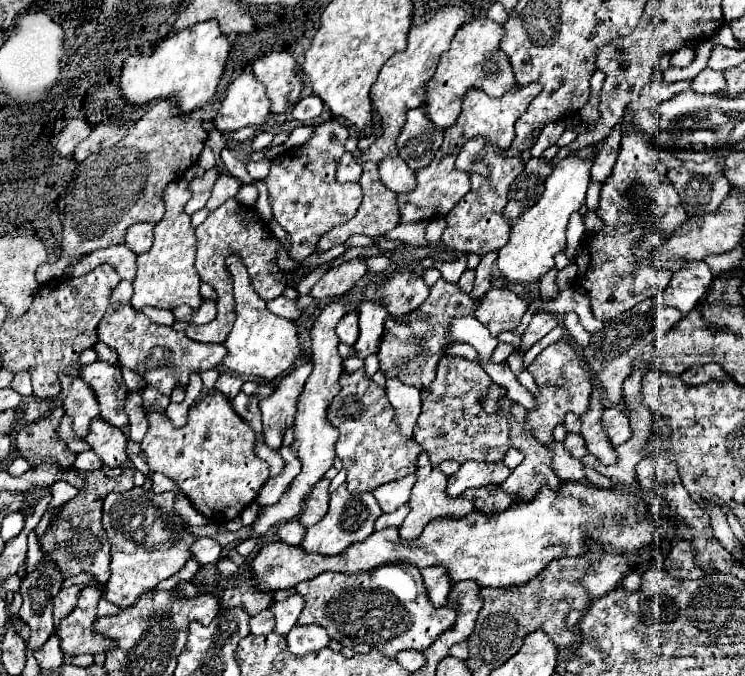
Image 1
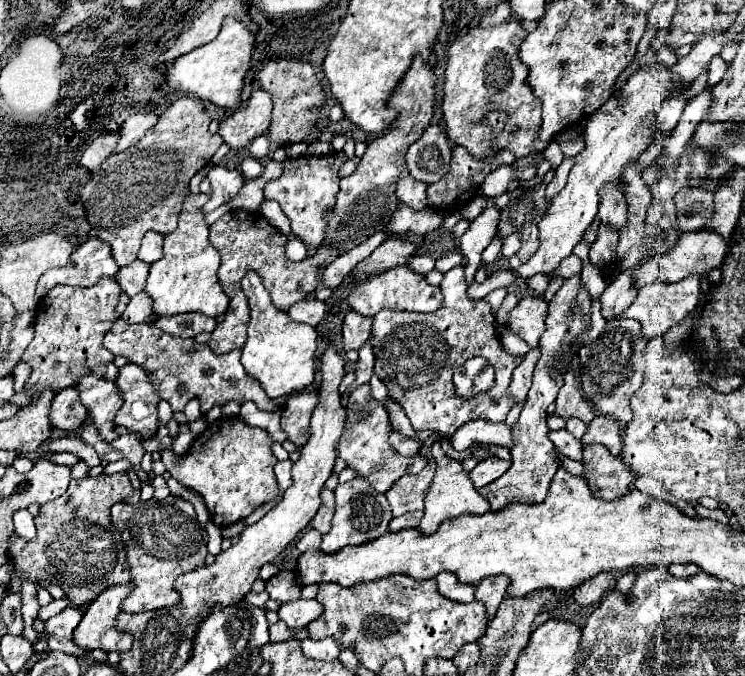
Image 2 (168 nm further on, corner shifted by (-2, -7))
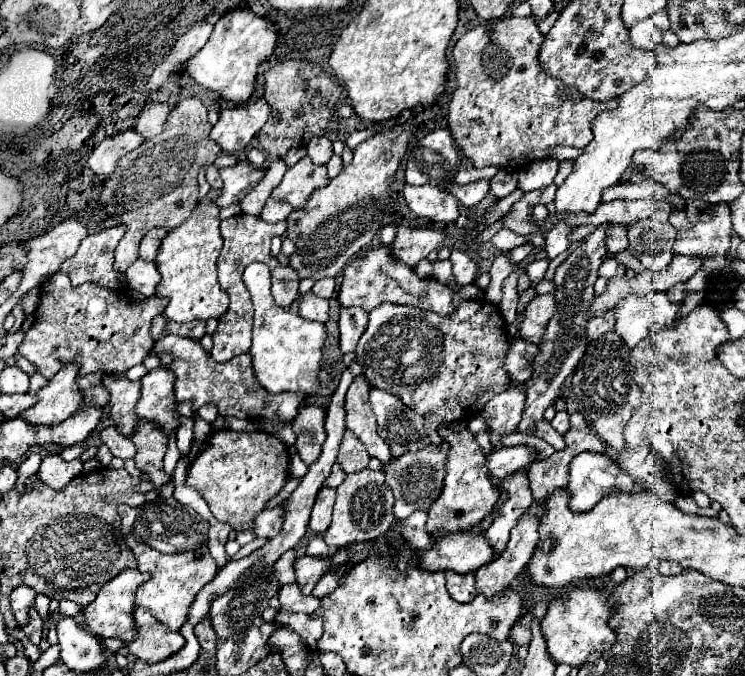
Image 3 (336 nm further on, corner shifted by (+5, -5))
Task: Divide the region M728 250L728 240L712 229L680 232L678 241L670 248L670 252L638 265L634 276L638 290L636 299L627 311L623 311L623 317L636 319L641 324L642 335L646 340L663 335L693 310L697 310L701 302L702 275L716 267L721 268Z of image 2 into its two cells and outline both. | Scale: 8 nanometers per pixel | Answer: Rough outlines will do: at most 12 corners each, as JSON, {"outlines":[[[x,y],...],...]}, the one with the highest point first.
{"outlines":[[[712,229],[680,232],[670,252],[640,263],[637,290],[721,268],[729,250]],[[702,276],[653,282],[623,311],[645,339],[663,335],[701,302]]]}

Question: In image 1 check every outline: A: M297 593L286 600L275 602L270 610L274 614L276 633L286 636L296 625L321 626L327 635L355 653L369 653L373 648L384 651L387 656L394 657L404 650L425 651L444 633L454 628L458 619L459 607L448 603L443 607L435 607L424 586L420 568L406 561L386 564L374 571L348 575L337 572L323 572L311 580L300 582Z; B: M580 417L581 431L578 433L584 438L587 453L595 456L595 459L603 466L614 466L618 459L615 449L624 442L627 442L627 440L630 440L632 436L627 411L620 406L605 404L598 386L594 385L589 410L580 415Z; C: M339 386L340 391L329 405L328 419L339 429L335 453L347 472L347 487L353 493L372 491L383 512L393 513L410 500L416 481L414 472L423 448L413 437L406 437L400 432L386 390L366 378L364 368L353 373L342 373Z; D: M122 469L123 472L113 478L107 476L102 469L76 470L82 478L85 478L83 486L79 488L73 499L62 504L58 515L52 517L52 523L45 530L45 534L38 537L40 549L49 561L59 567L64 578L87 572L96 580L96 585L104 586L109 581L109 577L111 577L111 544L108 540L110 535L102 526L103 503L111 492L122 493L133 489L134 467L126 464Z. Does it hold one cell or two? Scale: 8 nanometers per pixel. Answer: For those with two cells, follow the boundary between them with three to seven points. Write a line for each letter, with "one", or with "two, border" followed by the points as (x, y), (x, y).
A: two, border (298, 592), (304, 600), (304, 606), (298, 615), (297, 624)
B: two, border (607, 405), (602, 411), (599, 422), (614, 449)
C: two, border (413, 474), (410, 473), (382, 483), (371, 490)
D: one

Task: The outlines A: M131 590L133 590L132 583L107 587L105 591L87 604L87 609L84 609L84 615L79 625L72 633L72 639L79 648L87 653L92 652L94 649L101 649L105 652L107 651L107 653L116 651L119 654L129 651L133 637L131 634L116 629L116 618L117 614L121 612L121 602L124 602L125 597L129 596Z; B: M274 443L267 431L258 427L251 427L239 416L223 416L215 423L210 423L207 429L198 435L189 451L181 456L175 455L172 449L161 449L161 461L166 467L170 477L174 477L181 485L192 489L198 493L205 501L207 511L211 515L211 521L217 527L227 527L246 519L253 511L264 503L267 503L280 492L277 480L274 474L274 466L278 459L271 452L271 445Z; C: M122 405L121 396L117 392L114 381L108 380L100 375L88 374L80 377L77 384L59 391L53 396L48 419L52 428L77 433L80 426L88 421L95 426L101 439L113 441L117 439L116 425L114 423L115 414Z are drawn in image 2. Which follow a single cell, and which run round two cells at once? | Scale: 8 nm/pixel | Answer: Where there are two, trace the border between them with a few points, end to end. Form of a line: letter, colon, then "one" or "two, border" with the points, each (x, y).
A: one
B: one
C: two, border (75, 386), (78, 398), (86, 410), (87, 420)

